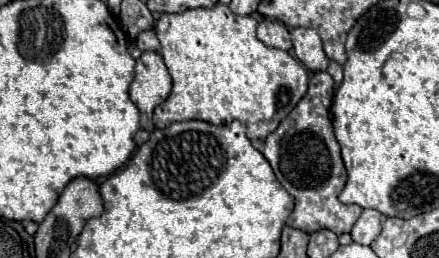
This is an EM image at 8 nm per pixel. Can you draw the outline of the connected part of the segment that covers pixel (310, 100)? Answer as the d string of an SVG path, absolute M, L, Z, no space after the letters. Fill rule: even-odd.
M321 71L309 79L309 89L297 107L281 121L281 125L265 139L263 155L271 163L279 183L295 199L295 209L287 219L289 227L313 233L331 229L337 235L349 233L361 215L359 205L343 205L337 197L347 183L347 171L341 159L341 149L329 121L329 105L333 99L333 79Z

